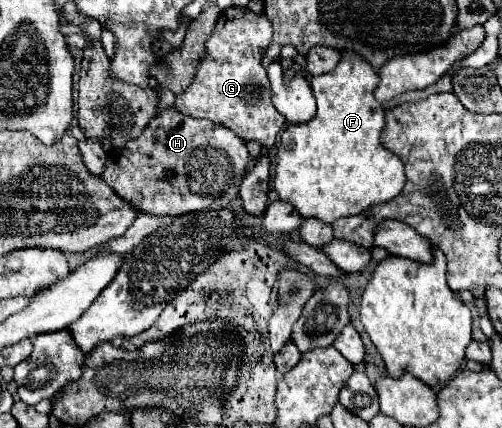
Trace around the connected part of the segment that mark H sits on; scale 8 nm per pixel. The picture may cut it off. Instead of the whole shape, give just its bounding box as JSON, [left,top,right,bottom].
[101,108,251,216]

